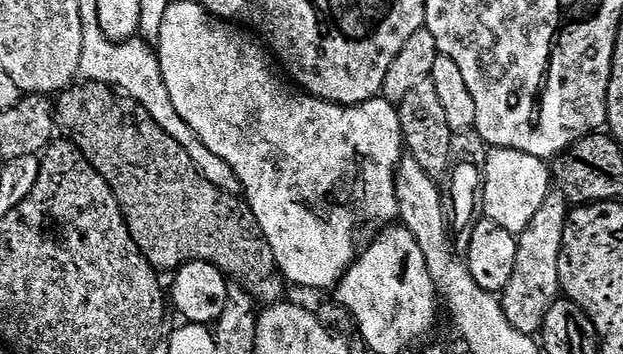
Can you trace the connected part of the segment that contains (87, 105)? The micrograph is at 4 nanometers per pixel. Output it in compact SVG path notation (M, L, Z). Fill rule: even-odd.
M88 82L82 87L74 85L60 96L63 106L73 107L69 115L60 116L60 126L74 131L86 143L84 146L92 152L102 168L109 167L108 174L115 180L119 188L119 198L128 211L130 228L135 232L149 262L162 272L173 273L185 263L207 261L221 268L230 277L238 275L249 285L250 294L258 300L280 300L283 279L279 274L279 260L273 252L272 242L265 238L262 225L248 202L240 194L232 195L231 192L216 187L205 176L208 174L197 166L197 160L191 154L190 148L171 137L171 133L165 131L159 122L158 116L156 119L149 112L152 110L148 106L107 82Z

